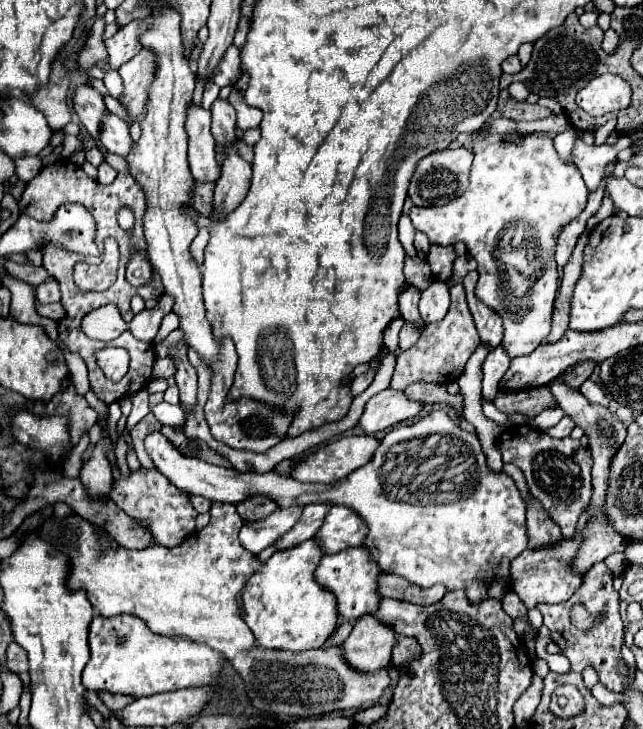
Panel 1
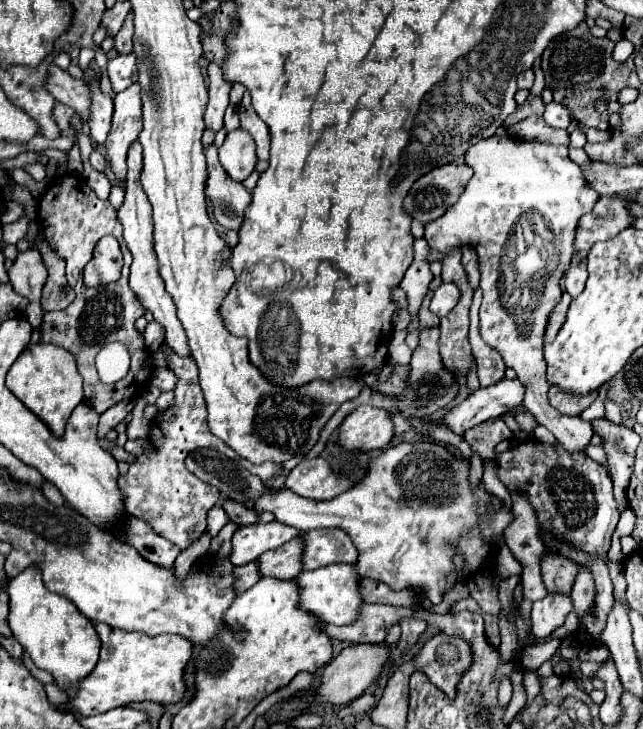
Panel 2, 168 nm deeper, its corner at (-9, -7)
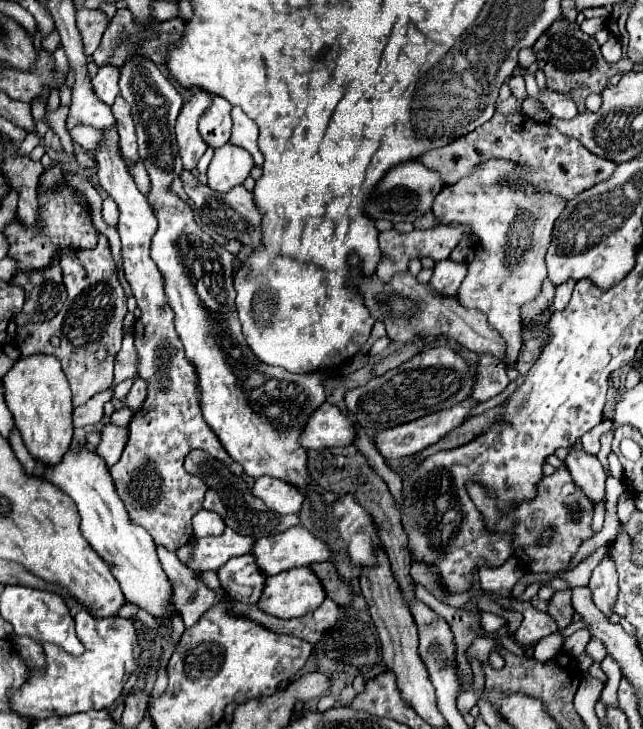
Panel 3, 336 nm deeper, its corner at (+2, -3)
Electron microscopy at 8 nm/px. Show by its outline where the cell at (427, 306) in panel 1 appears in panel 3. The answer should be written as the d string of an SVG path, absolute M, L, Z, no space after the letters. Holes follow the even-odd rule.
M451 259L439 261L433 267L433 277L431 277L431 287L435 287L439 293L453 297L461 285L461 281L467 275L467 265L465 263L455 263Z

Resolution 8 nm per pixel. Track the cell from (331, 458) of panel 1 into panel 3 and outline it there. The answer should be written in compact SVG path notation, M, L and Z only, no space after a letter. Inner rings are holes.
M259 477L255 485L251 487L253 497L259 497L269 505L269 509L287 515L287 513L299 513L305 497L293 487L285 485L285 481L279 481L275 477Z

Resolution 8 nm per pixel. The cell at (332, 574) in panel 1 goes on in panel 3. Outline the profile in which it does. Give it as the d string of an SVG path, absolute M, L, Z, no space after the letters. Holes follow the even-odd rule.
M297 567L267 577L257 607L281 619L301 617L325 601L325 591L309 567Z

